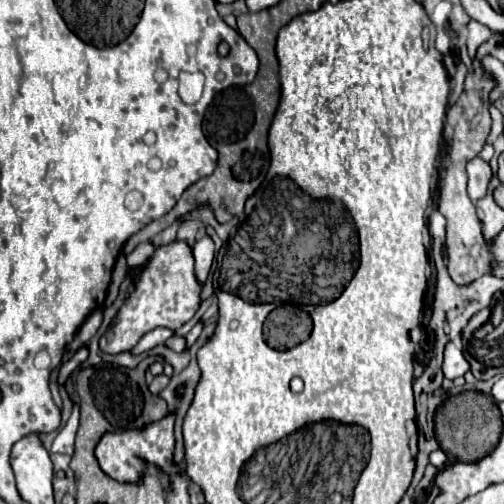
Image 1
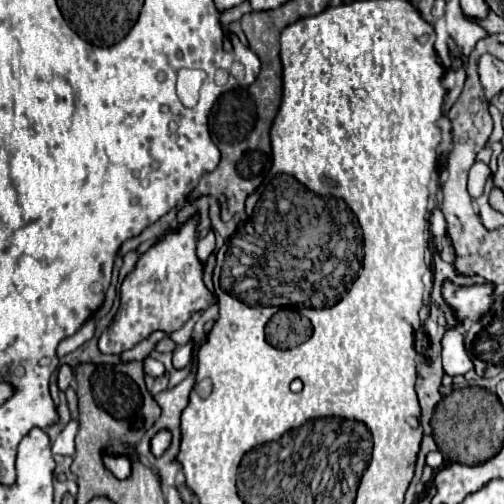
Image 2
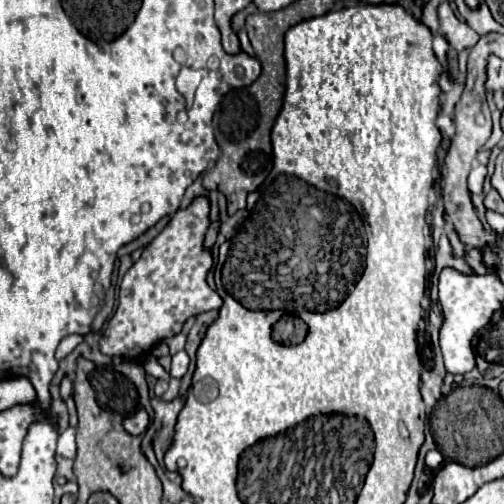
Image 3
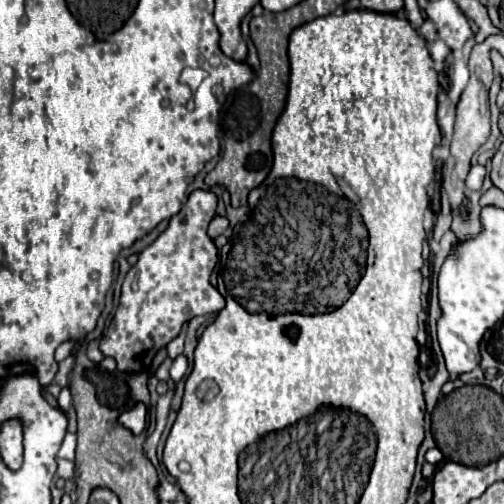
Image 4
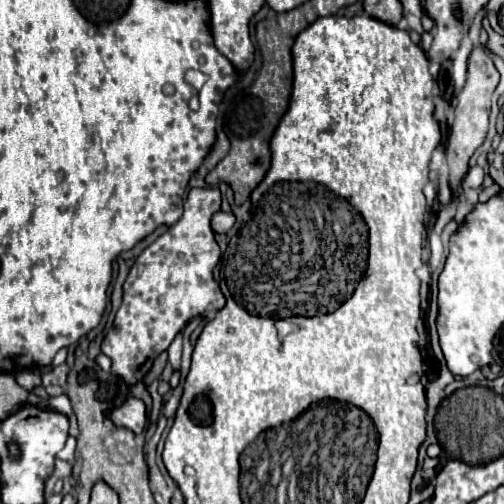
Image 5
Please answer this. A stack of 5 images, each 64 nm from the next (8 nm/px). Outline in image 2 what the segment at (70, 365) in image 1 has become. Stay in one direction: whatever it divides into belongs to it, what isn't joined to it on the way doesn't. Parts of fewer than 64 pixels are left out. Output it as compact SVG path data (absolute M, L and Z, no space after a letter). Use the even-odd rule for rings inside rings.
M64 364L64 366L60 366L60 372L58 372L58 388L62 392L66 392L66 388L70 386L70 382L72 382L72 368Z

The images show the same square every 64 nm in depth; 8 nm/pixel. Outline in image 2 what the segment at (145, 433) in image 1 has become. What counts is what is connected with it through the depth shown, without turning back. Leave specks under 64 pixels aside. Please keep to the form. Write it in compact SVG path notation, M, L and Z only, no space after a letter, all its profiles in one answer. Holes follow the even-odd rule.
M160 430L150 442L150 448L152 448L154 456L160 456L168 446L170 446L170 432L168 430ZM104 456L104 464L106 468L116 476L116 478L128 478L130 476L130 470L132 470L132 464L128 460L128 456Z

